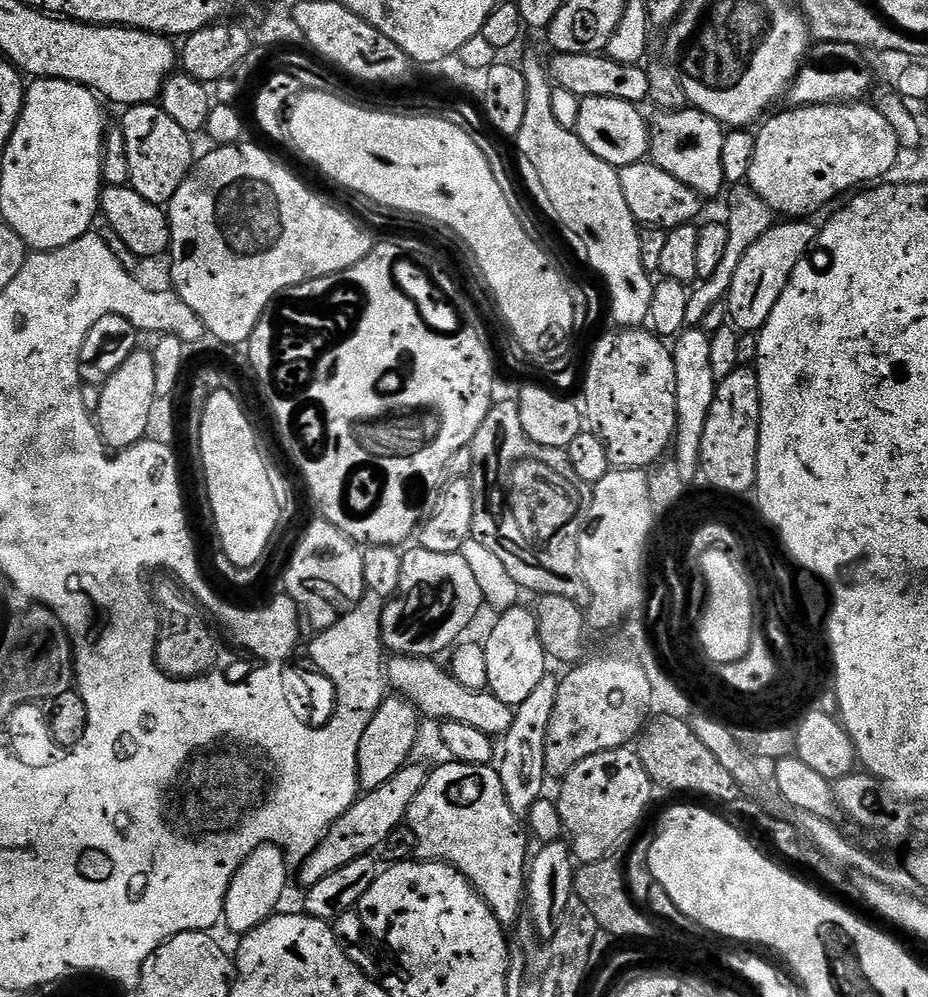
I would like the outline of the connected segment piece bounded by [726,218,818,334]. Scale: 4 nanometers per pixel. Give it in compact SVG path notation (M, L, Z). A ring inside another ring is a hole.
M792 218L773 224L754 246L750 246L750 250L746 250L746 254L742 254L742 263L734 273L734 282L730 282L726 297L731 323L741 333L756 334L764 327L766 318L770 318L770 310L774 310L774 302L778 302L786 290L786 282L790 282L790 274L794 274L794 266L809 255L808 247L815 245L817 240L817 225L804 218Z

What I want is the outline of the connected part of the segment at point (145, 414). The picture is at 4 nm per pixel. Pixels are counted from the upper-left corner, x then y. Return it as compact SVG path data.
M138 350L130 354L130 358L126 358L126 362L122 362L114 374L110 374L100 392L101 402L94 419L105 445L112 450L123 450L132 444L139 444L146 437L150 408L156 400L154 358L151 351Z

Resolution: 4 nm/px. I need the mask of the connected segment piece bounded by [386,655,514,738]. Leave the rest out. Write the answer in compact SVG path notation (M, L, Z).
M393 655L386 664L386 680L391 691L410 701L421 717L428 719L429 716L435 722L462 722L462 726L474 726L474 730L482 730L487 736L503 738L506 730L510 730L513 705L498 702L498 698L487 690L475 692L462 686L447 667L439 668L436 663L432 658Z

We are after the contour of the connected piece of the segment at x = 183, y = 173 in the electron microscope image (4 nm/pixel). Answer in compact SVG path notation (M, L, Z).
M159 103L133 104L122 121L124 137L126 138L126 154L130 158L130 187L146 202L154 202L167 206L174 198L178 186L182 186L188 173L192 171L194 155L192 156L193 137Z

